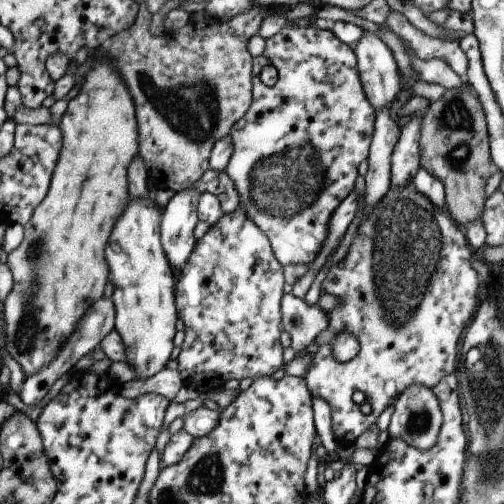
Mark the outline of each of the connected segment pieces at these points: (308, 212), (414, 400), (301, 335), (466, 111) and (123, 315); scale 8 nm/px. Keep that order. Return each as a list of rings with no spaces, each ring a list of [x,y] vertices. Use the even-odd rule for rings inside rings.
[[[286,24],[277,34],[266,39],[265,43],[264,52],[253,58],[253,97],[250,108],[234,124],[228,134],[232,137],[234,148],[225,171],[232,178],[237,191],[240,193],[241,204],[239,207],[247,212],[247,215],[257,224],[257,228],[269,238],[272,252],[283,266],[289,264],[311,266],[329,236],[330,217],[342,200],[354,191],[354,183],[359,175],[358,165],[368,158],[372,135],[375,131],[376,112],[366,98],[357,67],[357,56],[352,46],[338,39],[331,30],[322,30],[316,26],[300,28],[294,24]],[[266,65],[272,65],[277,70],[278,81],[273,87],[264,85],[260,79],[259,74]]]
[[[416,383],[411,384],[397,396],[394,413],[387,430],[390,438],[400,437],[409,445],[414,445],[418,450],[424,452],[434,446],[442,423],[443,414],[433,390],[429,386]]]
[[[286,293],[280,301],[282,330],[290,334],[291,347],[304,350],[328,328],[328,313],[318,304],[309,305],[303,298]]]
[[[470,86],[460,90],[448,89],[438,101],[431,102],[422,117],[420,132],[419,161],[424,170],[433,174],[434,178],[437,178],[444,185],[446,211],[454,222],[458,223],[460,228],[463,229],[470,223],[481,220],[483,208],[488,198],[485,188],[495,166],[491,159],[486,117],[474,90]]]
[[[158,185],[157,204],[148,199],[132,200],[118,220],[110,244],[106,246],[106,260],[110,266],[110,280],[114,285],[112,300],[115,304],[115,329],[122,337],[128,368],[135,370],[136,379],[149,379],[166,368],[168,360],[172,359],[174,350],[174,334],[176,334],[176,320],[178,309],[175,303],[176,272],[172,268],[163,246],[161,245],[160,223],[162,211],[158,207],[165,207],[176,192],[171,188]]]

